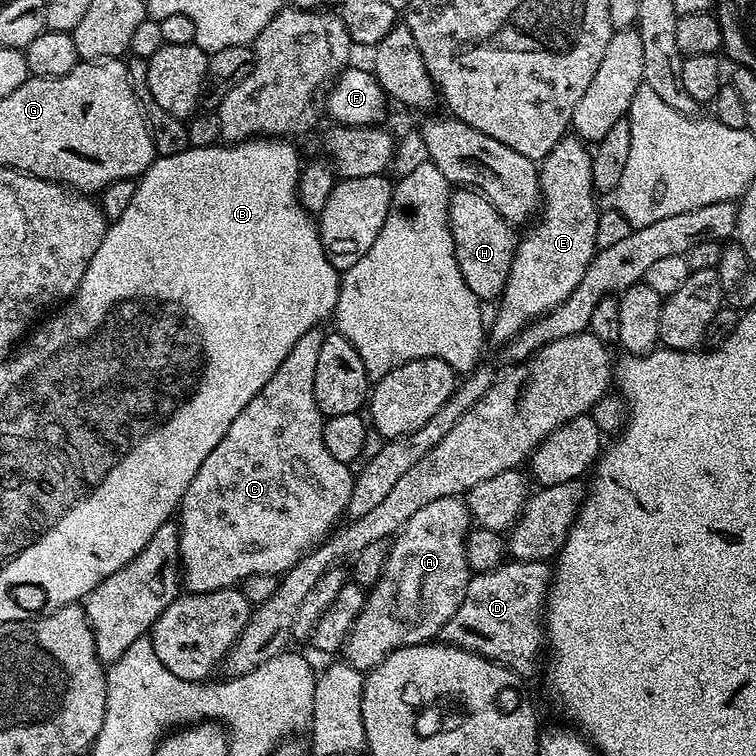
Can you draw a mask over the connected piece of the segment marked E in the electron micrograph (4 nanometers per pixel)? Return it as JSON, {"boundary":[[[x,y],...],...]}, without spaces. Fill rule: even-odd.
{"boundary":[[[565,135],[554,150],[539,161],[538,171],[542,211],[527,229],[529,232],[519,237],[510,278],[495,305],[496,317],[490,320],[490,340],[497,346],[507,344],[527,324],[566,302],[566,298],[574,294],[578,282],[582,282],[582,274],[586,274],[598,251],[596,239],[600,212],[596,208],[598,196],[592,187],[589,145],[575,135]]]}

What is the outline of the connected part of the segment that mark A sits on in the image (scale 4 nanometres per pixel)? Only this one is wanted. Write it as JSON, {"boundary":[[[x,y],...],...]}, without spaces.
{"boundary":[[[458,496],[438,498],[422,506],[422,510],[414,514],[414,518],[407,520],[391,541],[386,566],[378,582],[371,585],[364,601],[364,609],[358,614],[350,634],[344,639],[342,656],[347,664],[367,674],[377,668],[395,648],[426,644],[435,641],[443,633],[446,622],[454,618],[466,594],[466,586],[470,579],[467,538],[473,524],[467,503]]]}

